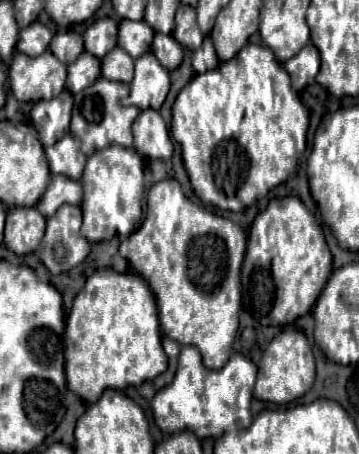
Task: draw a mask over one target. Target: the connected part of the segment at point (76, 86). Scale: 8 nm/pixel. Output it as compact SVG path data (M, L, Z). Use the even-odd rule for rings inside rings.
M82 52L76 62L68 66L68 80L66 80L66 90L72 94L82 92L88 88L88 84L94 84L96 78L100 78L100 60L96 56Z

